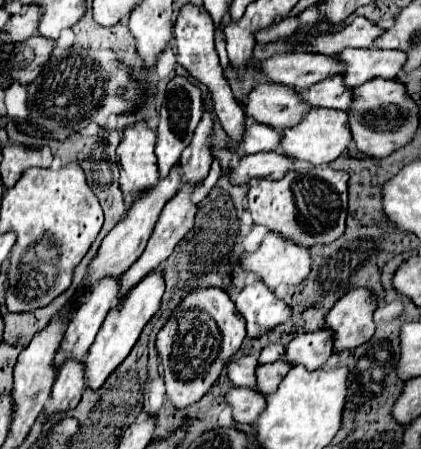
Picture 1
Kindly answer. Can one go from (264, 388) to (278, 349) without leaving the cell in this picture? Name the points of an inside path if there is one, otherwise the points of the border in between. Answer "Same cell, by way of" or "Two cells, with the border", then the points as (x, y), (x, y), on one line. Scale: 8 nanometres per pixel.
Two cells, with the border (259, 365), (269, 364), (270, 362), (277, 362), (278, 360), (283, 359)

